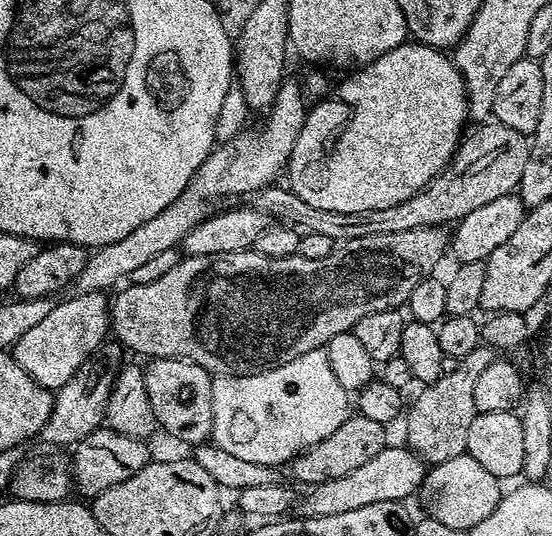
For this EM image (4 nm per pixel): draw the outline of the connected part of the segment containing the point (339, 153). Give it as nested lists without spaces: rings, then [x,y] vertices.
[[[411,39],[402,45],[393,47],[393,51],[385,51],[381,59],[373,59],[373,63],[354,70],[330,95],[316,100],[308,108],[307,118],[301,127],[301,135],[297,135],[297,143],[291,152],[291,159],[287,163],[286,172],[291,173],[289,188],[309,207],[321,207],[321,211],[381,211],[381,207],[393,207],[396,203],[405,203],[417,191],[421,191],[431,180],[445,168],[455,155],[464,136],[463,124],[468,124],[467,88],[457,71],[454,60],[444,50],[434,49],[432,45],[421,45]]]

